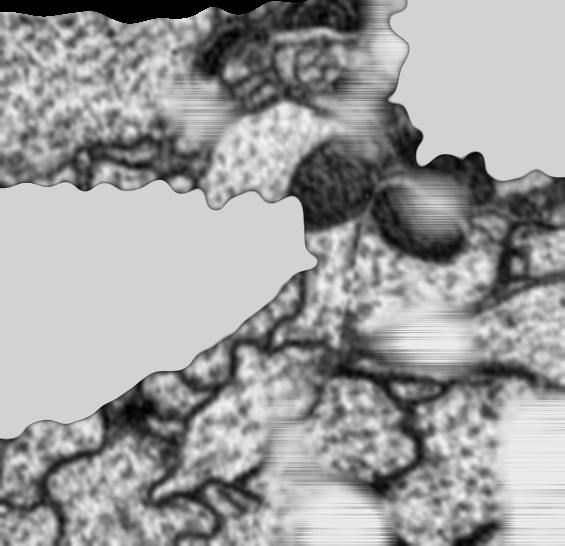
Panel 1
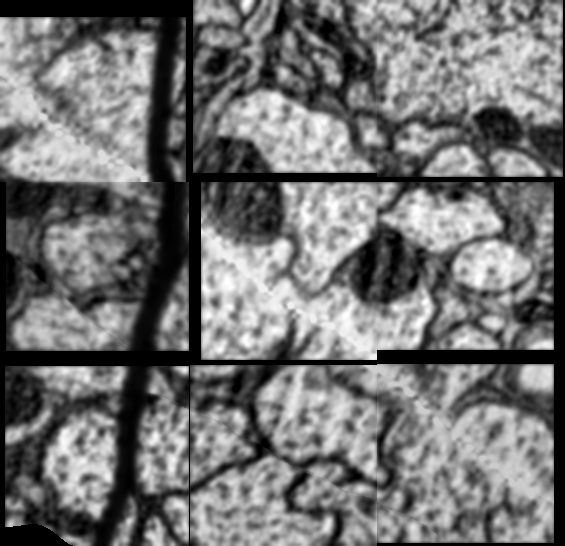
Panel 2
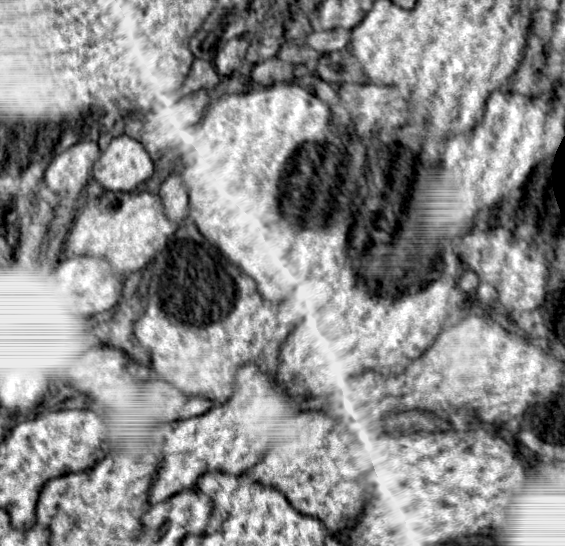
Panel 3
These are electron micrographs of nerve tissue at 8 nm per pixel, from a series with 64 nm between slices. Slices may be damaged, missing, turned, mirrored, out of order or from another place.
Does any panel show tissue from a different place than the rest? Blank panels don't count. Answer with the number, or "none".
none

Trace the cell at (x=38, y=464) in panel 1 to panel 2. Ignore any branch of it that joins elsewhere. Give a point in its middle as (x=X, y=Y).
(x=495, y=441)

